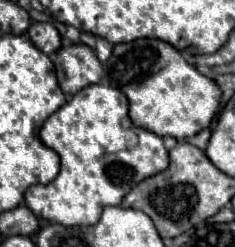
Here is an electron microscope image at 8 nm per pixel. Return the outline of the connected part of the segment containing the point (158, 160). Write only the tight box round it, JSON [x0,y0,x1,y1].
[25,83,169,227]

